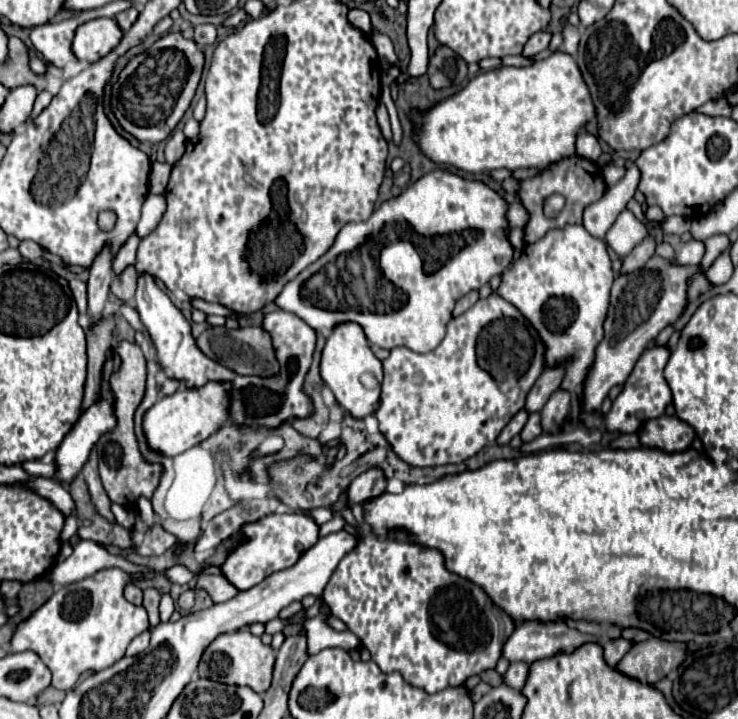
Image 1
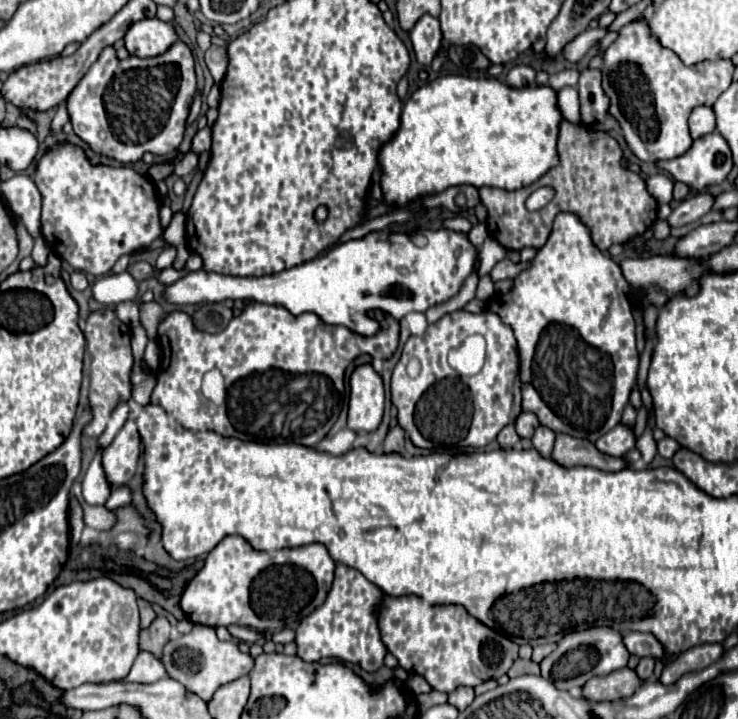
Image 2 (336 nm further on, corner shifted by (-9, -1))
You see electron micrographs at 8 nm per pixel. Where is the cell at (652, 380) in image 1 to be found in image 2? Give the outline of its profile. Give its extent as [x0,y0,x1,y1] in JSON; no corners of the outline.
[596,423,636,457]

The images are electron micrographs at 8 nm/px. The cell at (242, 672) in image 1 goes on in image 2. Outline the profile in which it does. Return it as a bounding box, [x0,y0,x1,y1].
[162,625,254,701]

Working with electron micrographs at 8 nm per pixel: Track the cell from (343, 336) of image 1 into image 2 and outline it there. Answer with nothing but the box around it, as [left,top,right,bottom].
[348,363,384,431]

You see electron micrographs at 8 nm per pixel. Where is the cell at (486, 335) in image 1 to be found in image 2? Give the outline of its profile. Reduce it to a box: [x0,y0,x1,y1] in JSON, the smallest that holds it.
[392,309,522,449]

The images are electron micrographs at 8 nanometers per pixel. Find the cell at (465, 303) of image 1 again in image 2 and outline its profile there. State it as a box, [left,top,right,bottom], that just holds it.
[490,259,528,281]

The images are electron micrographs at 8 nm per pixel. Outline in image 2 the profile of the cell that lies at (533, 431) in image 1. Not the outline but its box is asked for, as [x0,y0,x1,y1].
[532,425,556,457]

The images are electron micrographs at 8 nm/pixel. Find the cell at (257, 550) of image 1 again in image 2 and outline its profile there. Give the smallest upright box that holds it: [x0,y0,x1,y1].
[182,537,334,631]

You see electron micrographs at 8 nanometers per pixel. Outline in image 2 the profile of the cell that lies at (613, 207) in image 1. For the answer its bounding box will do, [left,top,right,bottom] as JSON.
[690,107,716,139]

